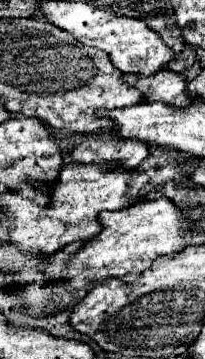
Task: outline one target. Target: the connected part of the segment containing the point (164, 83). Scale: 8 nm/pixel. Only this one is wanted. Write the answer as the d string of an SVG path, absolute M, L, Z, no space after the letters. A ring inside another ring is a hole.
M164 68L150 76L122 74L122 78L142 92L142 102L166 102L172 106L182 106L182 80L186 80L184 74Z

